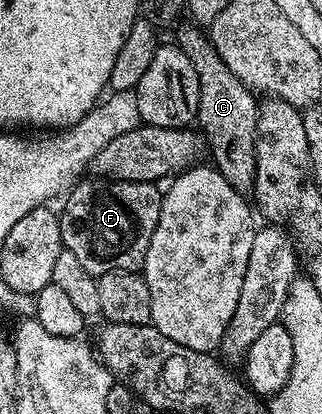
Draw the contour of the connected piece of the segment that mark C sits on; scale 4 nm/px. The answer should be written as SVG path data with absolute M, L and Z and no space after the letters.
M198 29L180 30L176 44L184 51L184 55L188 55L188 59L192 59L192 67L196 67L196 79L200 83L196 125L204 134L204 141L209 149L211 145L214 167L228 179L235 190L241 193L251 192L255 177L254 136L259 107L255 94L243 81L236 79L232 71L228 71L224 59L220 59L203 30L202 33Z

